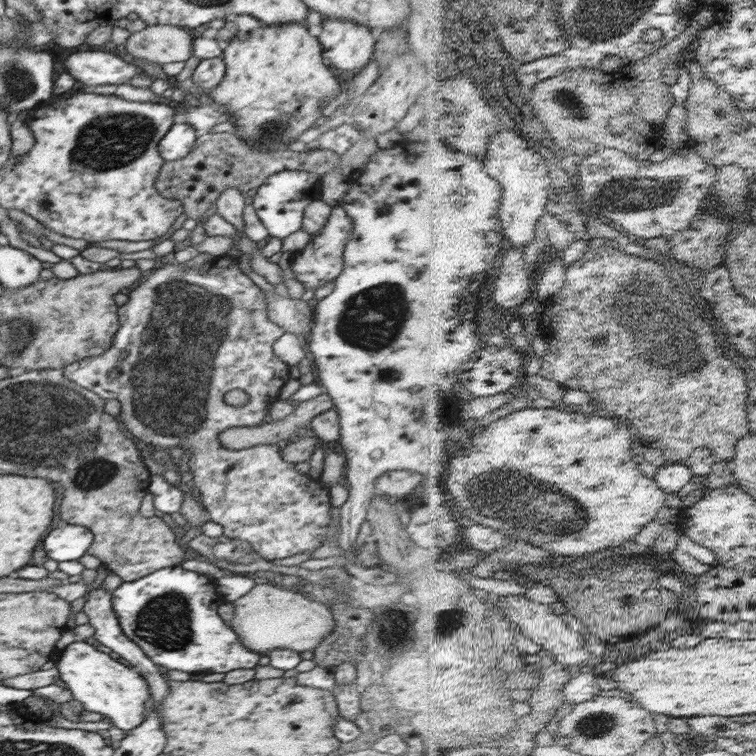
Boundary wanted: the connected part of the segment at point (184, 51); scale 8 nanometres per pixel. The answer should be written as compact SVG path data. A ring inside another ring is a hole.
M148 25L146 29L132 33L127 38L123 48L133 58L144 58L156 64L170 64L170 62L186 62L193 56L193 38L188 30L170 25Z

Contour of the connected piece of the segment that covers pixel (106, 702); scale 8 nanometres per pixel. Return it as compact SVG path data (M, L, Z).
M74 641L57 653L59 678L71 690L73 700L82 703L84 710L105 716L126 732L144 723L145 702L151 692L149 684L136 669L112 659L87 641Z

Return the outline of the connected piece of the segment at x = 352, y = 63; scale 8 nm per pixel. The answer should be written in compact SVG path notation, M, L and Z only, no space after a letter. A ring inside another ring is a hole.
M323 17L322 34L318 36L326 64L354 75L368 64L376 44L374 32L356 23Z

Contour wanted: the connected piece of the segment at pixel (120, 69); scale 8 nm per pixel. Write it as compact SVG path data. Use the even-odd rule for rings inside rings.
M86 48L84 52L70 54L62 62L64 70L70 76L82 82L84 86L100 86L100 84L128 84L132 78L141 76L141 69L130 62L118 58L117 54L108 54L100 50L94 52Z

